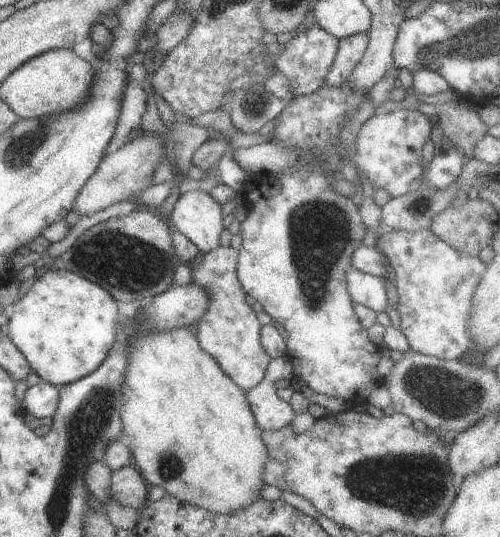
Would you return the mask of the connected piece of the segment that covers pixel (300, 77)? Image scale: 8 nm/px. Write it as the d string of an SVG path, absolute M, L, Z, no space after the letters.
M316 25L306 29L304 33L298 33L292 40L280 46L280 52L274 55L273 64L276 71L289 81L289 88L293 97L313 94L323 84L336 52L339 48L339 40Z

